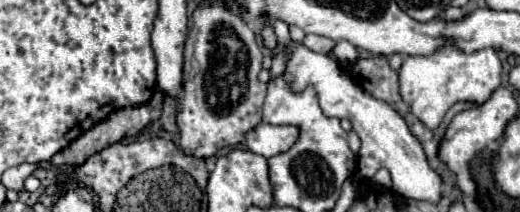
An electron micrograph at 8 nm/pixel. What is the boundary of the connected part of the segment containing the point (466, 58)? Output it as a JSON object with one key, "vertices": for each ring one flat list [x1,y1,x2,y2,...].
{"vertices":[[445,45,433,55,409,55,399,69,399,87,403,101,411,107,411,113,427,127,435,129,451,105,457,101,485,103,489,95,501,85,501,61,493,49,477,53,463,53,453,45]]}

